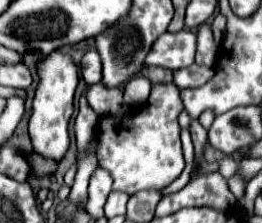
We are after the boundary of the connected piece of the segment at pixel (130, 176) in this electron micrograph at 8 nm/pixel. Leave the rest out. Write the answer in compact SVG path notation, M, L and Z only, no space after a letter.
M157 83L145 103L129 107L123 115L103 115L97 125L97 159L99 167L113 177L113 189L133 195L143 189L163 189L173 183L183 171L181 127L179 115L183 101L175 83Z

